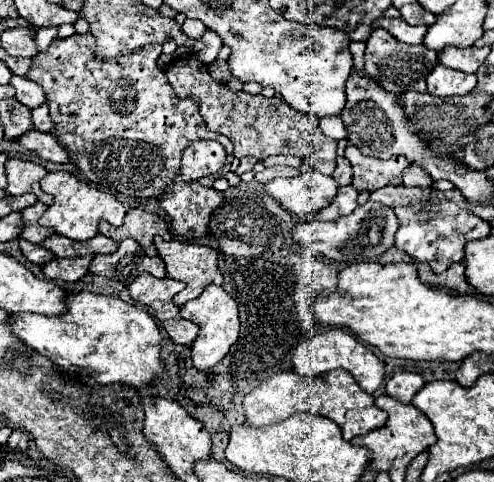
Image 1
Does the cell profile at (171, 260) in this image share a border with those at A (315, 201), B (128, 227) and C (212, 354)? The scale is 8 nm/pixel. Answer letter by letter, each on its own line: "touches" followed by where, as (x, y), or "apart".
A: apart
B: touches (161, 237)
C: touches (200, 293)

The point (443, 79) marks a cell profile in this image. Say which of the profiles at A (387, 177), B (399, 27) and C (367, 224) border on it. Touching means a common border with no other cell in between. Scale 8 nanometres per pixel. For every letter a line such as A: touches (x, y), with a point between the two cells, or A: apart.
A: apart
B: apart
C: apart

